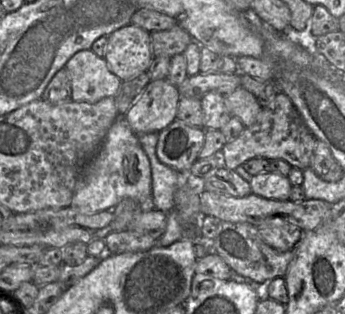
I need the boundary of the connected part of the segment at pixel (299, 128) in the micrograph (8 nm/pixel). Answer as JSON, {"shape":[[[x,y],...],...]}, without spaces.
{"shape":[[[279,92],[268,107],[262,107],[255,122],[245,127],[236,139],[227,142],[221,152],[224,159],[224,167],[231,170],[242,166],[250,159],[264,158],[267,160],[284,160],[291,167],[296,167],[303,171],[310,168],[315,146],[315,137],[305,125],[291,100],[285,93]]]}

